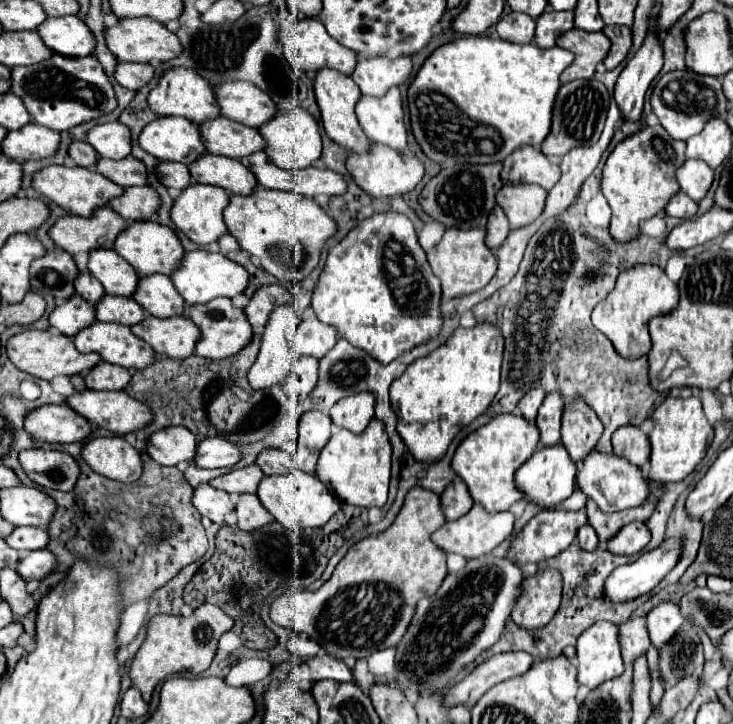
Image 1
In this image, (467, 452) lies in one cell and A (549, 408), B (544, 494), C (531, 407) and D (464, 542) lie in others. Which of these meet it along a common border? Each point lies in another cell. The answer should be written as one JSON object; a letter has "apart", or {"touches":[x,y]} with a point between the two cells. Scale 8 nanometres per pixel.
{"A":{"touches":[538,433]},"B":{"touches":[517,468]},"C":{"touches":[524,417]},"D":{"touches":[488,511]}}

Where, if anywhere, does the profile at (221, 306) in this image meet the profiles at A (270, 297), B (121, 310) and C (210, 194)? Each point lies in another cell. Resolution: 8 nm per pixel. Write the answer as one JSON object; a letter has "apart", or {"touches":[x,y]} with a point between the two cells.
{"A":{"touches":[248,319]},"B":"apart","C":"apart"}

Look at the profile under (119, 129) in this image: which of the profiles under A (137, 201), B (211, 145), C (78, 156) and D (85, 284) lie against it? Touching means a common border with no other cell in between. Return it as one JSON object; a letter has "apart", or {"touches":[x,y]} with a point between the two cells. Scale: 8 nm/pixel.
{"A":"apart","B":"apart","C":{"touches":[92,147]},"D":"apart"}

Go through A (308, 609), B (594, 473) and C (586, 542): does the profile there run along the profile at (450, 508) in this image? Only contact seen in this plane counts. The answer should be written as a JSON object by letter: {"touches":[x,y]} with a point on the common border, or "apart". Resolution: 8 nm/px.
{"A":{"touches":[441,508]},"B":"apart","C":"apart"}

